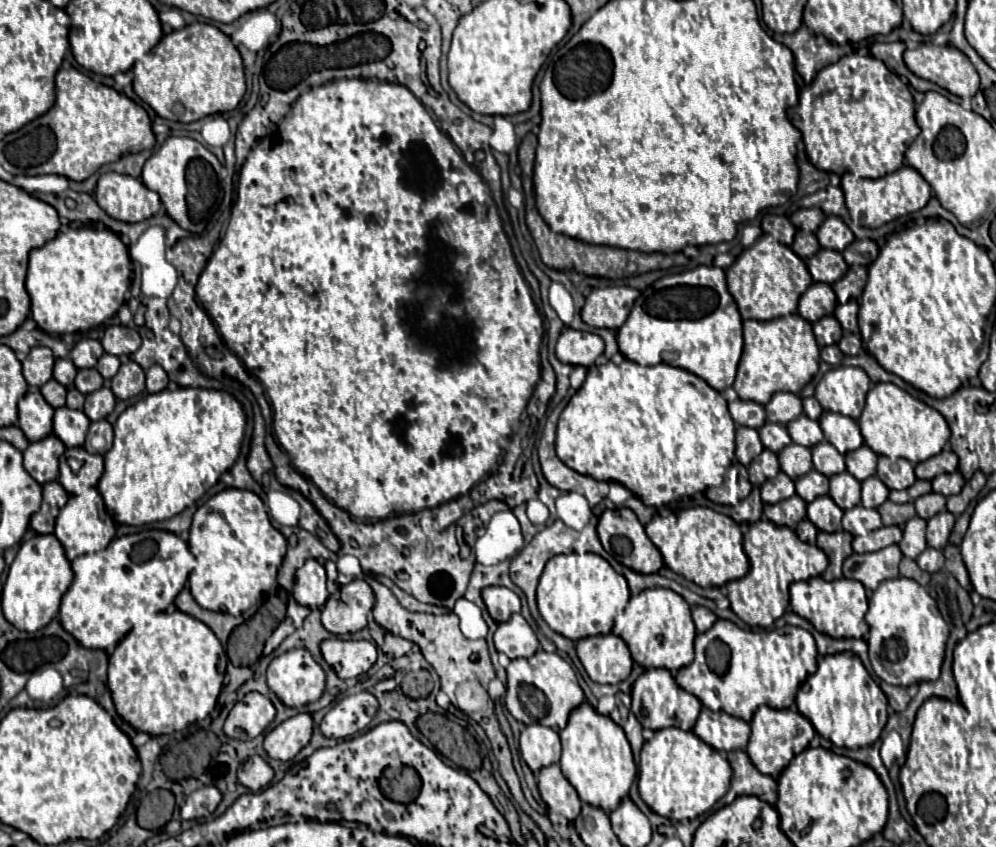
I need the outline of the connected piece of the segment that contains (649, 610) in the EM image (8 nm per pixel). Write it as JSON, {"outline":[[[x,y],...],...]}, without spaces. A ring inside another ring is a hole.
{"outline":[[[650,588],[632,596],[624,612],[618,616],[612,632],[626,642],[634,662],[646,668],[680,670],[694,660],[696,628],[690,616],[690,606],[680,594],[668,588]]]}

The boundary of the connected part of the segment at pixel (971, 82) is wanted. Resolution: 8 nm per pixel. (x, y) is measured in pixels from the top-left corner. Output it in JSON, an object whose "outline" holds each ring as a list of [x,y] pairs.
{"outline":[[[922,44],[916,50],[906,50],[904,52],[904,62],[908,66],[908,70],[912,74],[916,74],[922,80],[930,80],[934,84],[938,84],[940,88],[948,90],[954,96],[974,96],[978,92],[980,86],[980,78],[978,72],[974,70],[972,62],[966,58],[966,54],[962,54],[958,48],[954,46],[934,46],[934,44]]]}

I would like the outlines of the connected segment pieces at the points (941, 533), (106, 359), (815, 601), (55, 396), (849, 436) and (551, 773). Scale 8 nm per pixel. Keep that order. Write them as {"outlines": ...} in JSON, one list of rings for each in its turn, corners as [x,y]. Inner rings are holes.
{"outlines":[[[[948,510],[930,518],[928,520],[928,532],[926,532],[928,546],[934,546],[936,550],[942,550],[948,544],[948,536],[950,536],[950,530],[954,528],[954,522],[956,522],[956,518]]],[[[104,354],[98,364],[96,364],[96,370],[104,376],[104,378],[112,378],[120,368],[120,360],[118,356],[112,356],[112,354]]],[[[810,578],[806,582],[796,582],[790,588],[790,606],[792,610],[814,624],[814,628],[832,638],[864,638],[868,634],[868,624],[864,622],[864,614],[868,610],[866,590],[858,580],[832,580]]],[[[50,380],[46,382],[42,388],[40,388],[42,396],[46,398],[46,402],[52,406],[52,408],[60,408],[66,404],[66,388],[62,384],[58,384],[56,380]]],[[[824,412],[822,418],[818,420],[824,432],[824,438],[840,452],[846,454],[850,450],[858,450],[858,446],[864,444],[864,438],[860,434],[858,424],[842,414],[834,412]]],[[[552,764],[548,768],[542,768],[536,778],[538,778],[540,796],[548,804],[548,808],[552,812],[562,814],[568,822],[574,822],[580,814],[582,802],[572,784],[564,778],[560,766]]]]}

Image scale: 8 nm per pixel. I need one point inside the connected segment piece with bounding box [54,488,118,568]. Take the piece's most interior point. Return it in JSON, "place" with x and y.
{"place":[83,526]}

